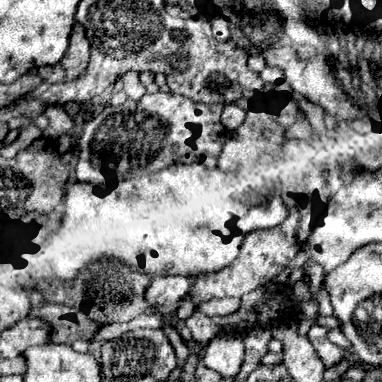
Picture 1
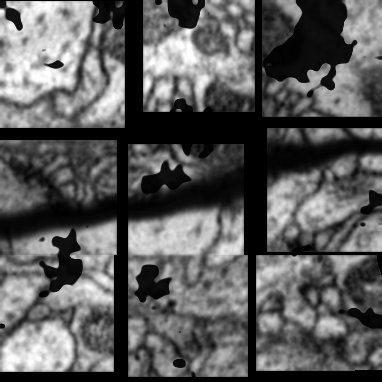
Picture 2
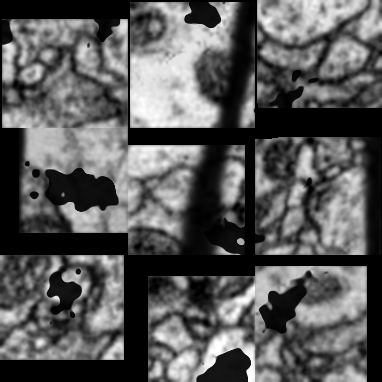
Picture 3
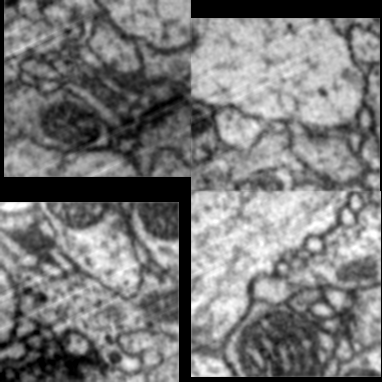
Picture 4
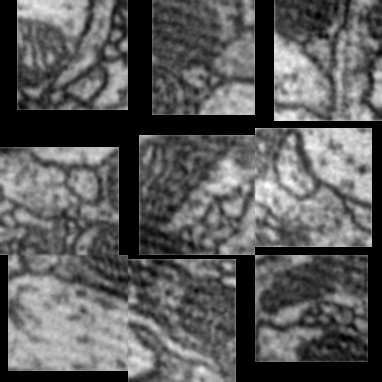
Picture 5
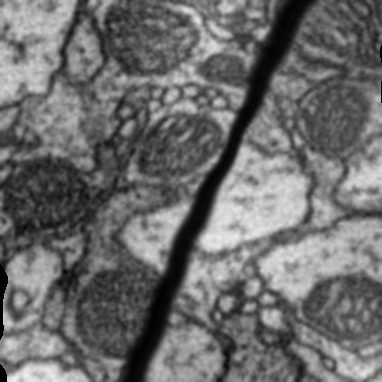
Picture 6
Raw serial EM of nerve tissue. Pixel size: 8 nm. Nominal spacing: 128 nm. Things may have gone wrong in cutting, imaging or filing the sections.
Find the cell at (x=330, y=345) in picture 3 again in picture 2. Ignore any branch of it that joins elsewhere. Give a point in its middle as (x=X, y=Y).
(x=5, y=306)

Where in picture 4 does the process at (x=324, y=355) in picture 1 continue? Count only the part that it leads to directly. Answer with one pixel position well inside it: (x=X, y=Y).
(x=78, y=304)

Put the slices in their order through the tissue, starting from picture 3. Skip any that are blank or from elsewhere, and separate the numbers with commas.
3, 4, 2, 1, 5, 6

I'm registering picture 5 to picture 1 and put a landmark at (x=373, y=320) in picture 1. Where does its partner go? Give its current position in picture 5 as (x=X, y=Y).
(x=35, y=52)

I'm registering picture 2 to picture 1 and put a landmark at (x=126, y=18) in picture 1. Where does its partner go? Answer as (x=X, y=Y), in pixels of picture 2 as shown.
(x=154, y=9)

